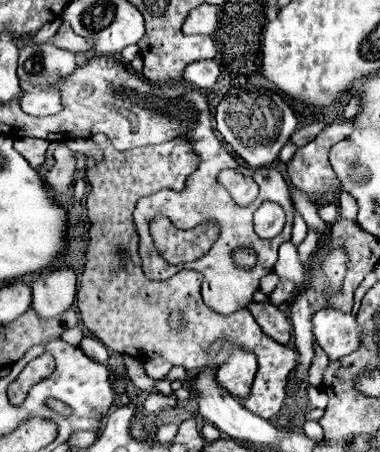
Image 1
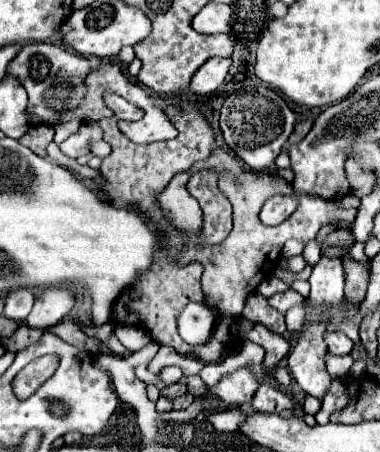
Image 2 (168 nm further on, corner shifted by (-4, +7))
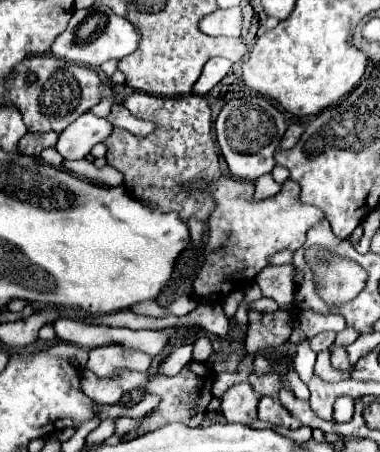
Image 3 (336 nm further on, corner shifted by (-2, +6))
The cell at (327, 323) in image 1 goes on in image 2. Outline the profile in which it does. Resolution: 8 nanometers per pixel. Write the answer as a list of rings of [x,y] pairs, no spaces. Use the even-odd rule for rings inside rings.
[[[327,333],[325,341],[329,345],[329,353],[331,355],[347,355],[353,349],[353,343],[343,333]]]

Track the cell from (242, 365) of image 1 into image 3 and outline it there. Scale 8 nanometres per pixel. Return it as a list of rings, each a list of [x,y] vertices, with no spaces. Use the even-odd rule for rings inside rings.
[[[241,382],[231,386],[221,396],[221,410],[227,422],[251,424],[257,418],[257,394],[249,382]]]

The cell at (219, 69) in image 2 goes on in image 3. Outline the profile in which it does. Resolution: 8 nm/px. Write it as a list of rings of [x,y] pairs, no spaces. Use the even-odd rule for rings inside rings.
[[[211,58],[205,66],[203,72],[199,76],[199,80],[193,86],[193,94],[205,96],[209,90],[213,90],[223,78],[225,74],[231,70],[231,62],[225,58]]]

